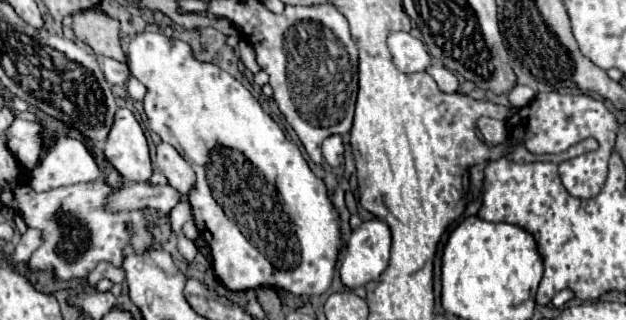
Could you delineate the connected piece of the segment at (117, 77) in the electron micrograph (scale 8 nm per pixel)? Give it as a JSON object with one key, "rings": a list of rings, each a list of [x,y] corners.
{"rings":[[[104,57],[102,59],[102,71],[104,71],[104,77],[108,83],[112,85],[122,85],[128,81],[130,77],[130,69],[126,63],[120,63],[116,59],[110,59],[110,57]]]}

